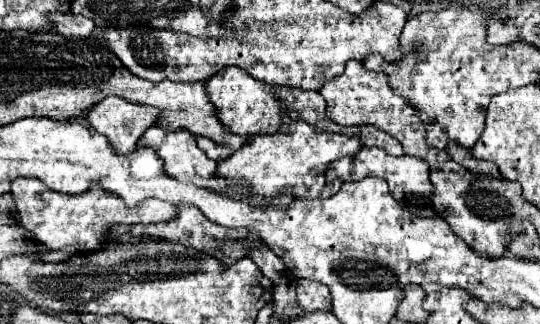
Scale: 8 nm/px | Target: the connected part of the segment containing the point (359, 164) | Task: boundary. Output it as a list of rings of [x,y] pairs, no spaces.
[[[363,146],[355,156],[347,156],[347,158],[337,160],[335,164],[329,164],[329,168],[325,170],[325,176],[327,176],[327,180],[341,178],[345,182],[363,180],[367,176],[379,176],[379,178],[385,178],[389,182],[389,192],[391,192],[391,196],[397,202],[415,206],[415,202],[419,202],[421,196],[423,196],[423,200],[431,202],[431,180],[429,180],[427,162],[419,160],[415,156],[407,156],[407,154],[403,154],[403,156],[389,156],[387,152],[383,152],[383,150],[375,148],[375,146],[373,148]]]

